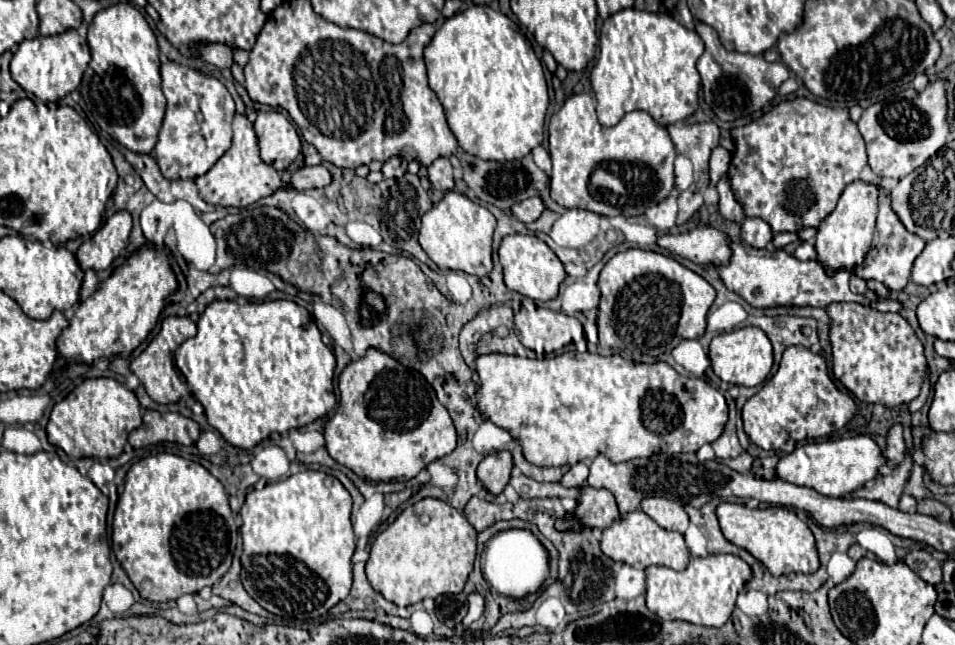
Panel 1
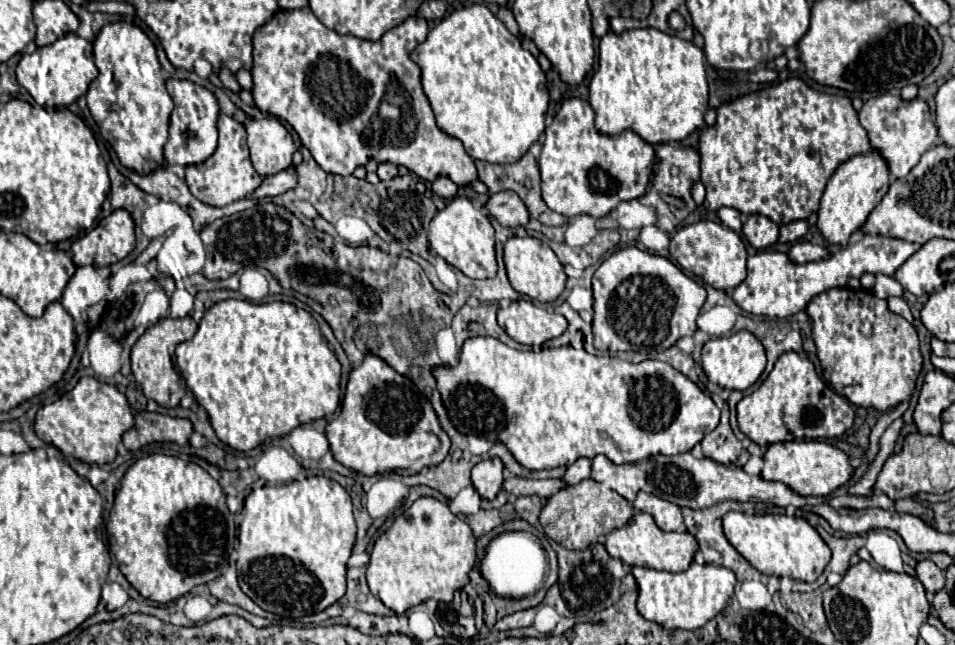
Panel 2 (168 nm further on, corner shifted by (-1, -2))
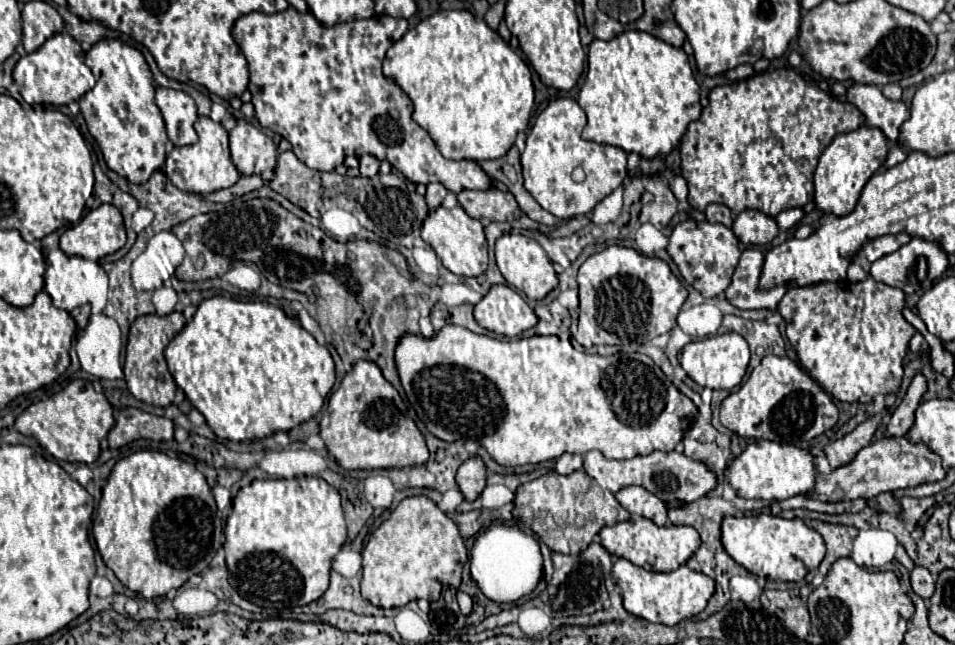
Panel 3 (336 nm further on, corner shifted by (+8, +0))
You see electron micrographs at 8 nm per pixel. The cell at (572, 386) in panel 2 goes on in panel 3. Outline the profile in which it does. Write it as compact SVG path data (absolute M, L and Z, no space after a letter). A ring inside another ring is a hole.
M447 324L443 326L433 338L423 338L417 334L403 334L399 338L399 344L395 348L395 366L399 372L399 380L401 386L407 394L409 404L413 406L413 410L417 412L419 420L425 424L425 428L445 440L445 442L455 442L455 440L463 440L463 438L473 438L477 442L481 442L481 446L489 452L489 456L503 466L521 466L521 464L535 464L535 462L545 462L551 458L559 458L565 452L575 452L575 454L587 454L589 450L599 450L603 452L605 458L615 458L615 460L625 460L625 458L635 458L637 454L649 454L653 450L661 450L661 452L671 452L683 438L685 430L693 424L695 420L695 412L697 406L683 396L673 382L661 372L661 368L645 354L627 354L627 352L619 352L613 356L591 356L585 352L577 352L573 350L567 352L561 346L561 340L557 336L531 336L531 338L491 338L491 336L473 334L467 328L455 326L455 324Z

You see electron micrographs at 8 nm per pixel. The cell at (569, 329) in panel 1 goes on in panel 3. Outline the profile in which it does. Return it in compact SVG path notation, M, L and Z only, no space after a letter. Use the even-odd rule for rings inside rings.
M495 284L473 306L473 316L479 326L509 338L519 336L523 330L537 324L535 312L513 288Z

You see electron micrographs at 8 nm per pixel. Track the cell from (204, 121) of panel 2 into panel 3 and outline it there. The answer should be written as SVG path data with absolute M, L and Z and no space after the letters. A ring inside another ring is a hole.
M157 88L155 104L161 110L161 116L167 126L167 136L173 146L195 144L197 134L193 122L197 120L197 108L191 96L171 88Z

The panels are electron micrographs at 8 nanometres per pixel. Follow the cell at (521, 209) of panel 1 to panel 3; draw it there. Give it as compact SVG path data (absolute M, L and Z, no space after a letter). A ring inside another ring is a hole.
M463 190L457 194L459 206L477 220L515 222L521 218L521 208L511 192L503 190Z

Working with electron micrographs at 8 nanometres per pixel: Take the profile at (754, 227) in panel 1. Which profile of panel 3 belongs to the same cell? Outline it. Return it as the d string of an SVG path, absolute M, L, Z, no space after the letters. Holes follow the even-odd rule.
M743 210L733 222L733 232L745 246L763 246L777 236L779 226L759 210Z

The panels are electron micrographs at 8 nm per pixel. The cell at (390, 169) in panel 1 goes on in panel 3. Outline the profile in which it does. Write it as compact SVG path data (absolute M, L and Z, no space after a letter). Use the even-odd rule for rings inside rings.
M363 154L359 158L359 172L361 172L361 176L367 176L367 178L375 176L379 172L379 160L371 154Z

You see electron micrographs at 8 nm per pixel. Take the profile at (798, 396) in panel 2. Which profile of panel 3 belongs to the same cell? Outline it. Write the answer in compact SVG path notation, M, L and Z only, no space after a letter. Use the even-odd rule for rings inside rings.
M765 356L745 384L721 402L721 424L743 438L763 438L799 446L831 430L839 420L839 410L831 396L787 356Z

